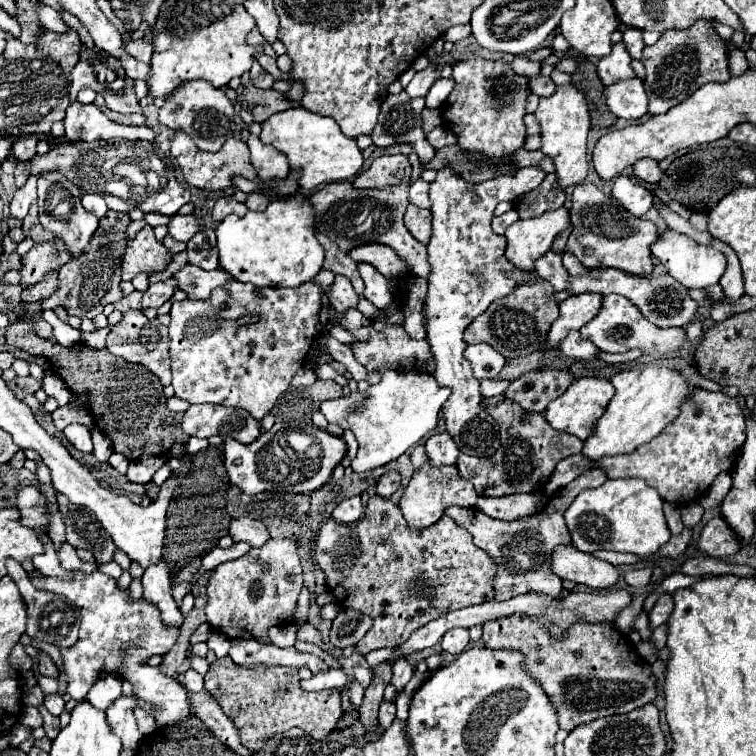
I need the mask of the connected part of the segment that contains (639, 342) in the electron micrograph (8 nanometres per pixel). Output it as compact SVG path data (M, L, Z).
M605 294L601 302L601 310L593 320L589 320L581 330L581 338L589 338L599 350L605 352L629 352L633 348L639 348L645 352L645 356L659 356L659 358L675 358L685 342L685 330L683 328L657 328L649 320L643 318L643 314L629 304L627 298L619 294Z

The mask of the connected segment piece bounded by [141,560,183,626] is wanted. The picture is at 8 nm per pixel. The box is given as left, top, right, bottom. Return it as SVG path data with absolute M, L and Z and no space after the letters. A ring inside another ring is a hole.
M159 560L157 564L151 564L151 568L147 568L143 572L141 582L143 582L143 590L145 590L143 598L161 610L161 618L165 620L165 624L181 626L183 616L171 596L169 566L163 560Z

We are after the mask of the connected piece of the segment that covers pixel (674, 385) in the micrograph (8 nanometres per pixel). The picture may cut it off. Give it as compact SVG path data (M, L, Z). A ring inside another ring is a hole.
M647 366L641 370L619 372L611 378L615 396L611 398L605 414L597 420L591 436L583 442L581 454L591 462L599 464L605 456L629 454L639 446L647 444L679 414L679 404L689 396L691 388L683 376L667 366Z

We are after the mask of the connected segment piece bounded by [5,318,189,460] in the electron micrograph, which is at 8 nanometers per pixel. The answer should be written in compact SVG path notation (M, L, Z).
M21 318L9 324L5 340L13 348L21 348L32 356L44 357L53 366L53 372L59 374L73 392L91 392L91 414L97 428L113 440L115 452L123 454L125 458L137 460L143 454L163 456L173 444L187 444L189 434L181 430L183 414L167 408L163 384L147 368L121 360L107 348L95 350L81 342L71 348L63 348L54 337L40 338L34 328Z

